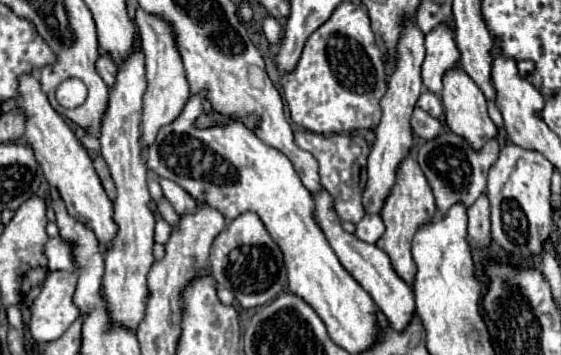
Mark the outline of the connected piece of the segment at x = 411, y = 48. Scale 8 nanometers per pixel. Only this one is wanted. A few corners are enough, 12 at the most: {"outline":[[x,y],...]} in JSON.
{"outline":[[406,21],[368,157],[366,213],[382,211],[412,149],[424,33]]}

